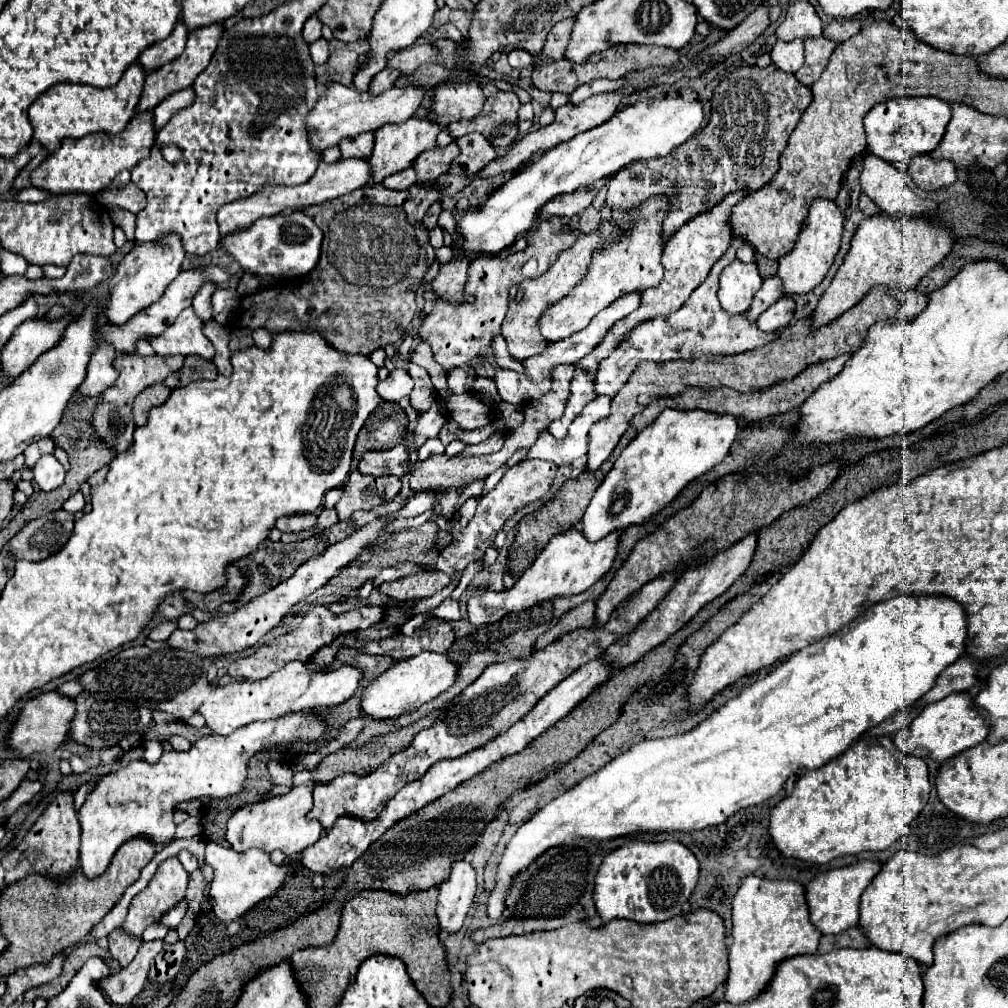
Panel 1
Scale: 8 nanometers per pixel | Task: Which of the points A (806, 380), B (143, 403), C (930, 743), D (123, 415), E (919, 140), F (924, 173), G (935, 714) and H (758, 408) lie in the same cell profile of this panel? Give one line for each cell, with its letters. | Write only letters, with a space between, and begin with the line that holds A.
A H
B
C G
D
E
F

